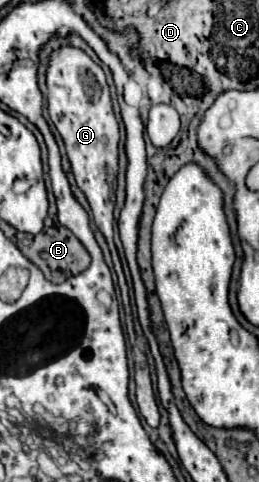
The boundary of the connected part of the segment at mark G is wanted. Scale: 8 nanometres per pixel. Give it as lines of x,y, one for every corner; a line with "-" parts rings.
63,47
51,55
49,71
47,71
47,89
49,89
49,95
47,95
49,117
65,141
65,151
71,161
71,169
73,169
77,187
85,193
85,197
91,205
91,211
93,211
93,221
99,227
99,231
105,235
111,253
117,285
120,288
121,303
125,312
125,327
129,342
130,338
136,338
136,333
129,287
114,243
115,197
113,197
113,189
117,185
119,139
121,137
119,137
119,123
117,123
113,107
111,107
109,85
105,81
103,69
97,63
93,63
89,55
85,55
79,49
73,49
73,47

